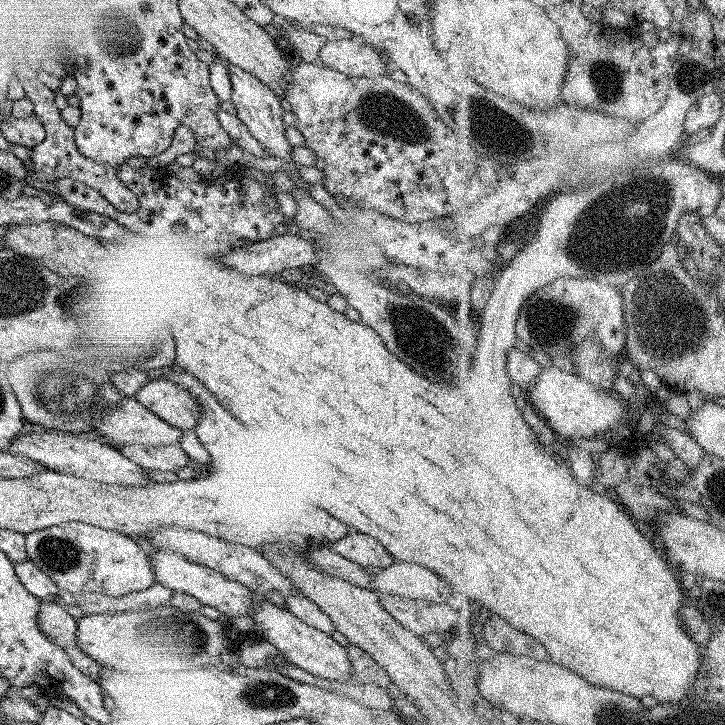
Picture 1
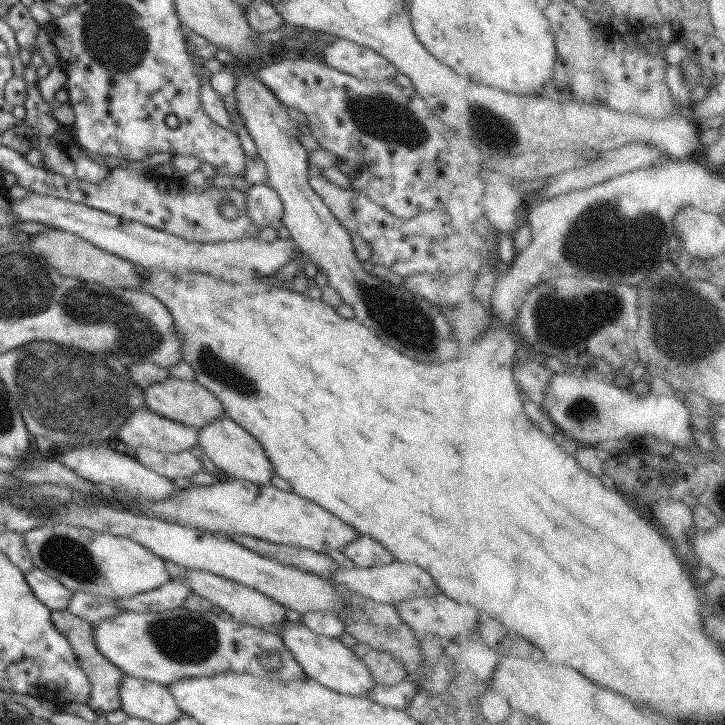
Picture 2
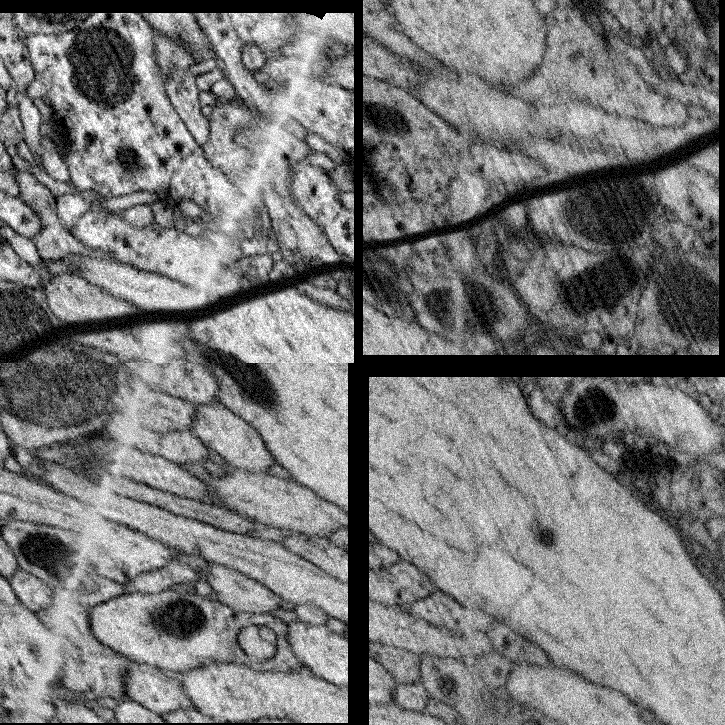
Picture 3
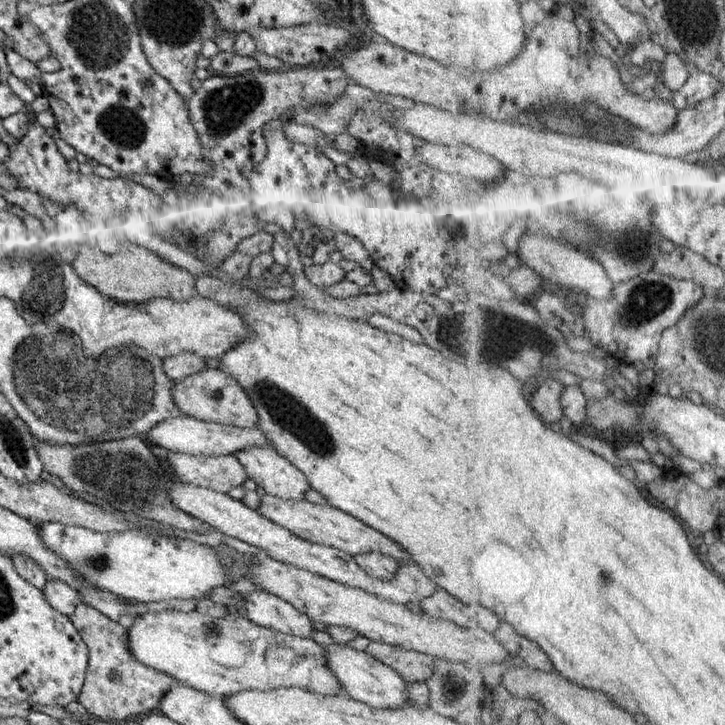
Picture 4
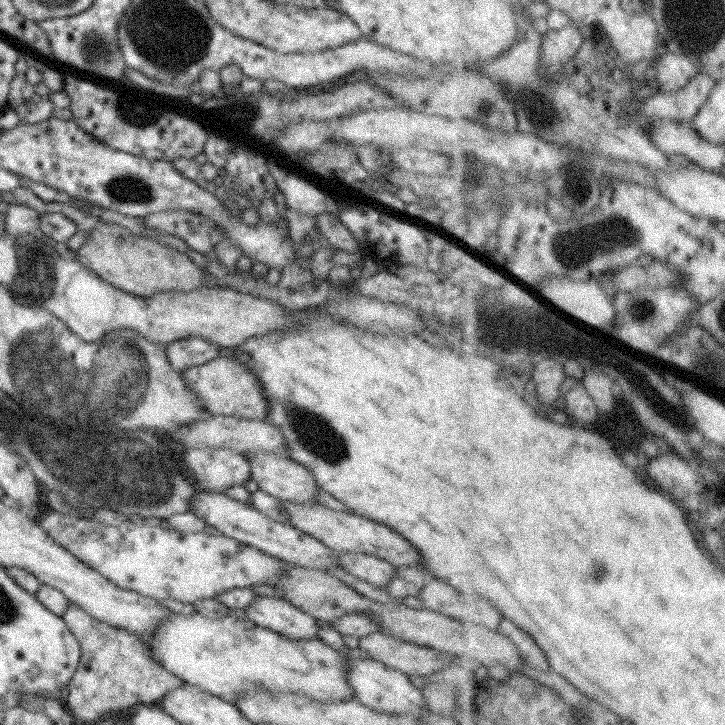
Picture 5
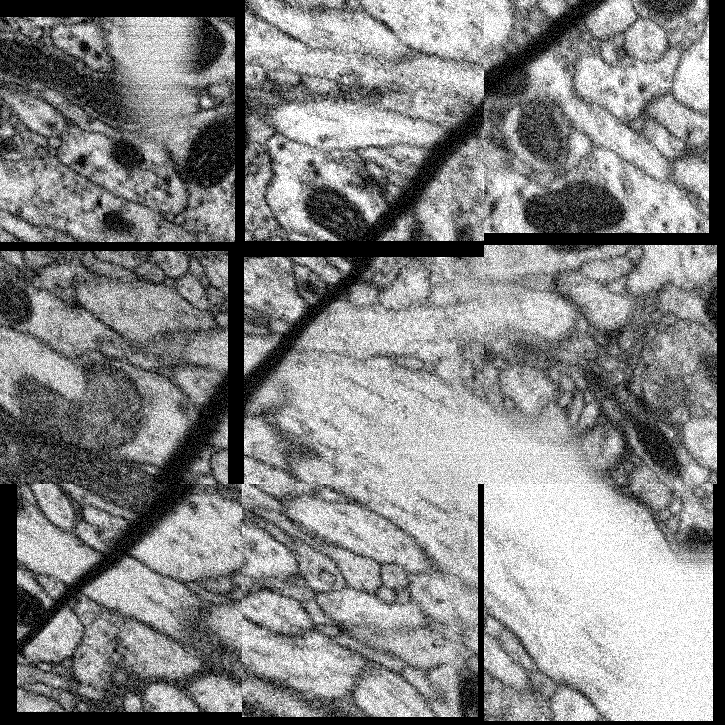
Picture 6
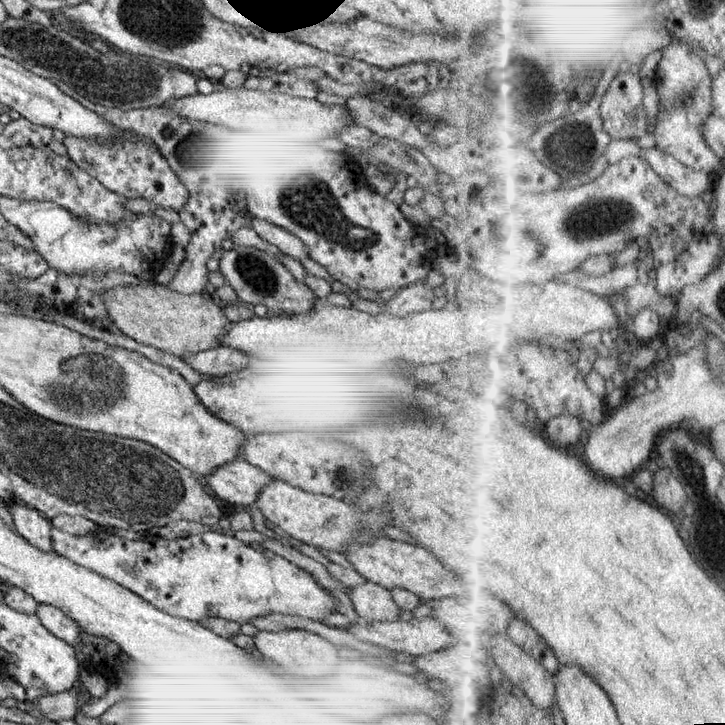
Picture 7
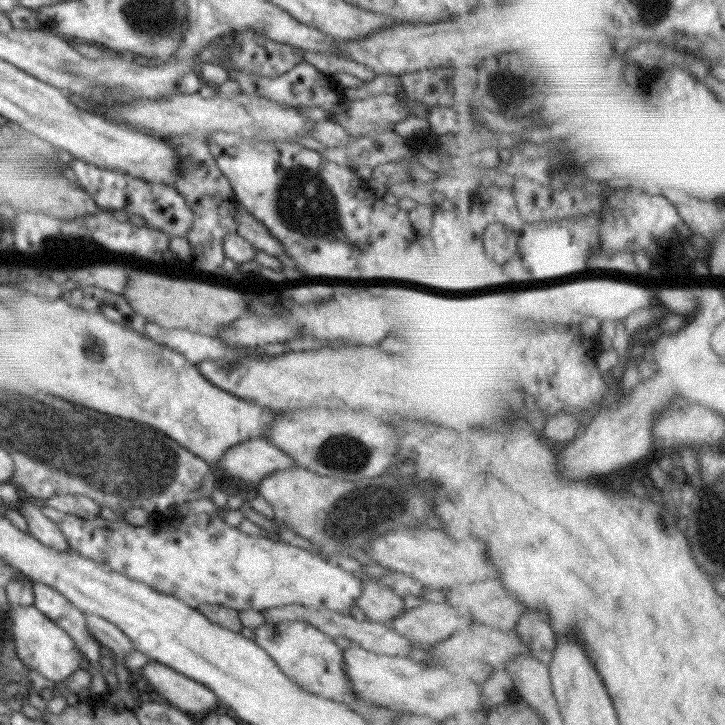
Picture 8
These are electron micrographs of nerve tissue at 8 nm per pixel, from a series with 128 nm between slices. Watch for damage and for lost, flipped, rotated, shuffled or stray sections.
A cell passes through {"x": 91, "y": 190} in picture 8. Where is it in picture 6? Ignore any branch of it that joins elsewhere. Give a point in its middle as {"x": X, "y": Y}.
{"x": 134, "y": 167}

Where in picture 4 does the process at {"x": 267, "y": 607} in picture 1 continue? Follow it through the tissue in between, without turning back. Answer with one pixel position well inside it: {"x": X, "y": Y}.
{"x": 365, "y": 679}

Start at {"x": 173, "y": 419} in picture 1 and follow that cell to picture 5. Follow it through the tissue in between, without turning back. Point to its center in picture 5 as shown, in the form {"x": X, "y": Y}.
{"x": 227, "y": 388}

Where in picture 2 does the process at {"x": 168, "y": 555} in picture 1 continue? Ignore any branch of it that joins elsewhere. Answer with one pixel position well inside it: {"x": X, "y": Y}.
{"x": 249, "y": 607}

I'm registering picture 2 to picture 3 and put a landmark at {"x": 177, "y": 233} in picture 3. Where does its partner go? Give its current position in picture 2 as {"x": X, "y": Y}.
{"x": 184, "y": 195}

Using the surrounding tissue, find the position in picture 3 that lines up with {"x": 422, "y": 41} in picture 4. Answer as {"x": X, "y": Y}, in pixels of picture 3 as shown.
{"x": 432, "y": 37}

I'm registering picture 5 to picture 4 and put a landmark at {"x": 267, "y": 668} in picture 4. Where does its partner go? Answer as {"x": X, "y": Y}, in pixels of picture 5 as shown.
{"x": 260, "y": 665}

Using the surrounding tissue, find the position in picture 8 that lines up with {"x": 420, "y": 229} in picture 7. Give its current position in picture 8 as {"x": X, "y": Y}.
{"x": 419, "y": 237}

